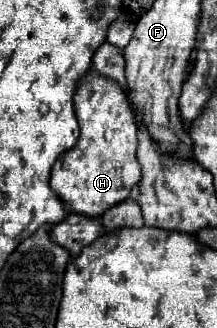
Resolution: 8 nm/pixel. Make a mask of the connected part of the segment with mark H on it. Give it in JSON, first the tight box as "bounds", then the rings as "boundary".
{"bounds":[49,71,141,219],"boundary":[[[89,71],[81,79],[73,101],[81,135],[77,145],[57,159],[49,183],[53,193],[73,213],[99,219],[109,207],[129,199],[131,187],[141,179],[141,169],[135,159],[137,123],[125,91],[99,73]]]}

